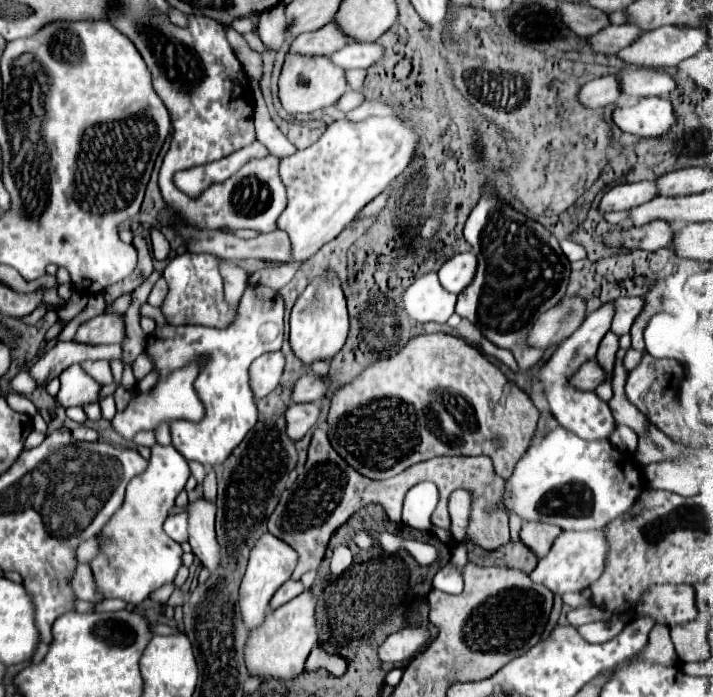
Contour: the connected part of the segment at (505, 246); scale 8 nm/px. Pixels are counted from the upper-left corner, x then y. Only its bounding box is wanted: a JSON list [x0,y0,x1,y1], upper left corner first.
[456,183,570,369]

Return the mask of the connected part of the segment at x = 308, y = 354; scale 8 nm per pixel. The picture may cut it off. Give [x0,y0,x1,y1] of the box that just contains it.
[290,269,348,365]

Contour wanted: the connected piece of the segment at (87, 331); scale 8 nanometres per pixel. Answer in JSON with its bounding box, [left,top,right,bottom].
[74,315,126,345]

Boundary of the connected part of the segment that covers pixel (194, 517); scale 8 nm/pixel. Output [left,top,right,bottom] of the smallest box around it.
[186,499,222,573]

